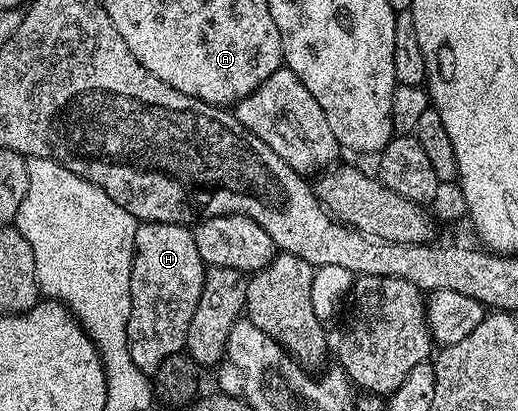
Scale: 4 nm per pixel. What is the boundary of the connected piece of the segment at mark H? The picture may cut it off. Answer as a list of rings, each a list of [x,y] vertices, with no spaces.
[[[139,222],[135,227],[135,255],[131,265],[129,324],[127,343],[133,364],[148,376],[154,375],[164,360],[182,351],[187,344],[189,320],[197,312],[207,267],[197,252],[194,233],[177,222]]]

